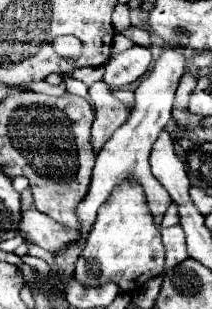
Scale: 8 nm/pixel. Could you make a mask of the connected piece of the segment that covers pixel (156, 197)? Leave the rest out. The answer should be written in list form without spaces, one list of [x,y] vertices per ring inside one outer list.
[[[165,50],[157,62],[153,64],[153,70],[149,72],[149,76],[145,76],[139,84],[139,88],[135,90],[135,108],[131,112],[131,116],[127,118],[127,122],[123,126],[119,126],[119,130],[115,130],[115,134],[107,140],[107,144],[103,146],[103,150],[99,150],[97,154],[97,162],[93,168],[93,178],[91,178],[91,188],[89,194],[85,196],[85,200],[77,206],[77,216],[81,220],[81,240],[71,244],[69,248],[65,248],[63,252],[59,252],[55,256],[59,268],[65,274],[73,274],[75,270],[75,260],[79,258],[79,254],[83,252],[85,246],[85,238],[95,222],[97,210],[99,206],[109,198],[111,190],[123,182],[123,180],[139,180],[145,186],[145,192],[149,196],[149,208],[153,212],[154,222],[156,225],[161,224],[163,214],[167,212],[169,204],[171,204],[171,196],[167,194],[167,190],[153,178],[151,168],[149,168],[149,154],[151,154],[151,146],[157,140],[159,132],[169,124],[171,120],[171,106],[173,106],[173,98],[175,98],[175,90],[177,84],[181,80],[181,76],[185,74],[185,66],[187,66],[187,58],[181,52],[175,50]]]

